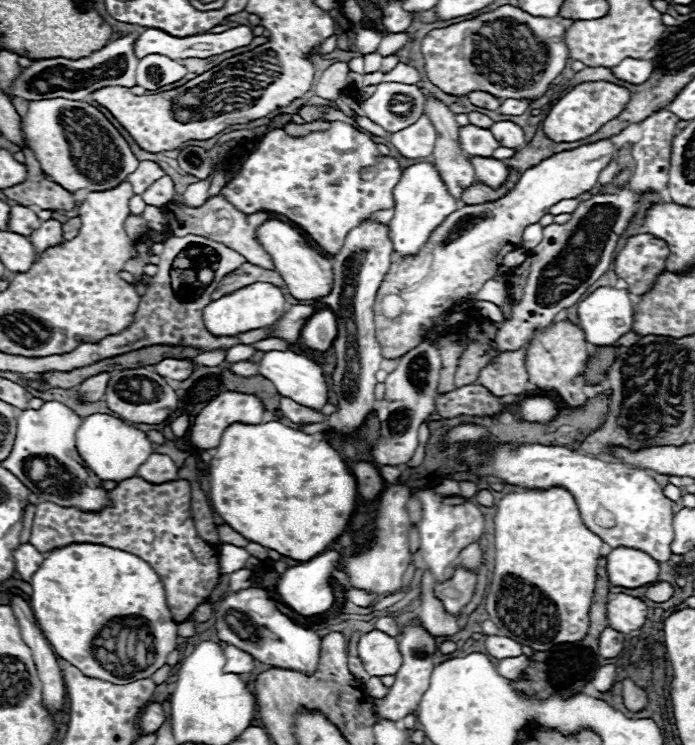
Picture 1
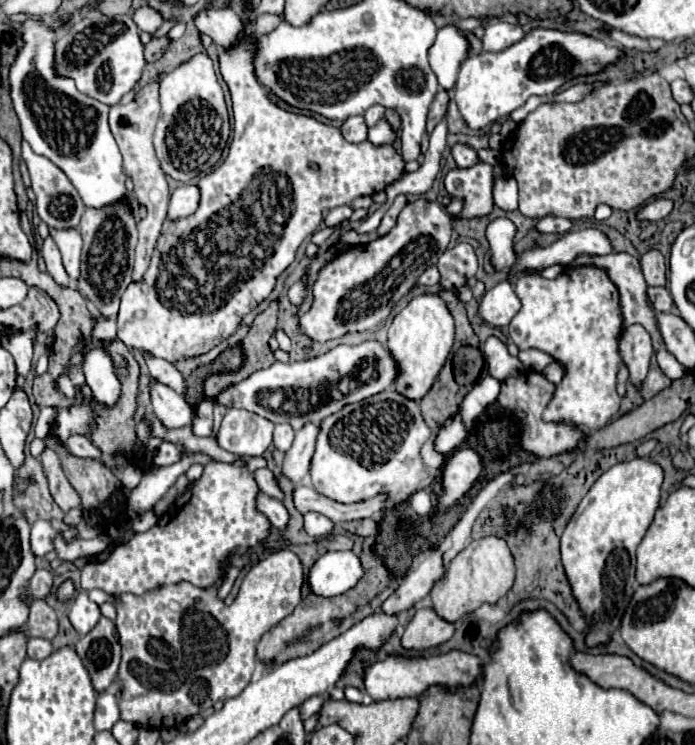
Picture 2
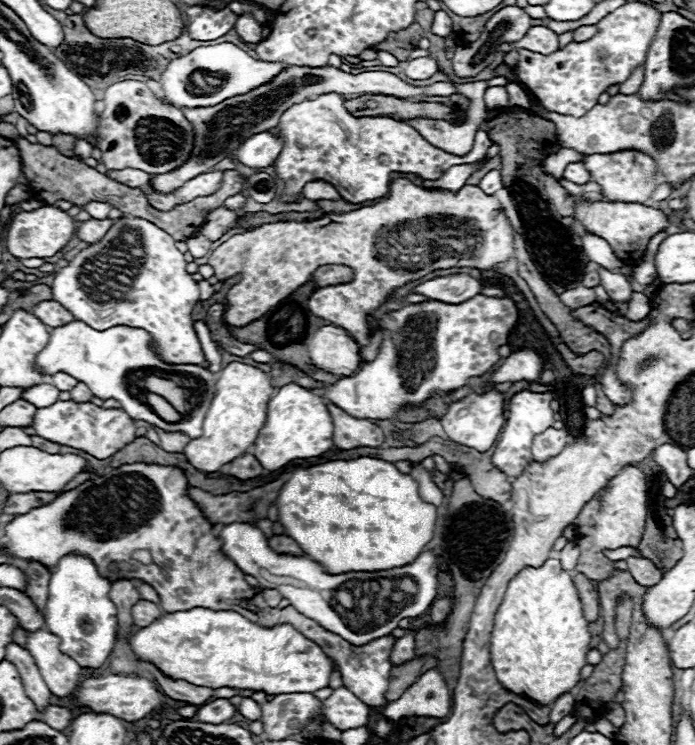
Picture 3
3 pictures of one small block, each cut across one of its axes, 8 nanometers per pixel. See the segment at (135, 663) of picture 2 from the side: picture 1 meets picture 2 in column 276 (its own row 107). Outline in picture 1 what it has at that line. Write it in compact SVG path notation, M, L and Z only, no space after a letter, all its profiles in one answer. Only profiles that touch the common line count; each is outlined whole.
M584 82L566 92L548 112L544 118L544 134L554 142L576 142L594 134L598 128L604 126L604 120L612 120L622 112L630 92L622 86L610 82Z

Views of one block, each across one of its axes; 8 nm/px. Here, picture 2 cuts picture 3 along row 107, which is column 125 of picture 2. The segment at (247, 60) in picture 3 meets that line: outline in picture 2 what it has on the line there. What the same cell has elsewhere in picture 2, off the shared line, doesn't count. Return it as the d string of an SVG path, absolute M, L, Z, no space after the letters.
M26 18L22 22L22 48L10 66L10 96L20 118L22 136L36 154L52 160L74 184L88 208L126 204L136 220L146 216L146 206L136 198L128 202L122 154L108 126L110 106L82 94L74 80L60 76L54 62L56 32L46 22Z

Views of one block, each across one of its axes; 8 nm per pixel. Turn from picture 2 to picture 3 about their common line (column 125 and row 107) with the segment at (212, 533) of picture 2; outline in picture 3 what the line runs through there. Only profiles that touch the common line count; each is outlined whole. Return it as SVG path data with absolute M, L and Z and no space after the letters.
M626 2L606 14L596 24L598 34L582 44L570 42L566 48L556 50L548 56L530 50L520 50L516 76L548 112L584 116L598 104L598 96L608 86L626 82L632 72L644 62L646 52L656 36L658 24L660 12L654 10L650 4Z

